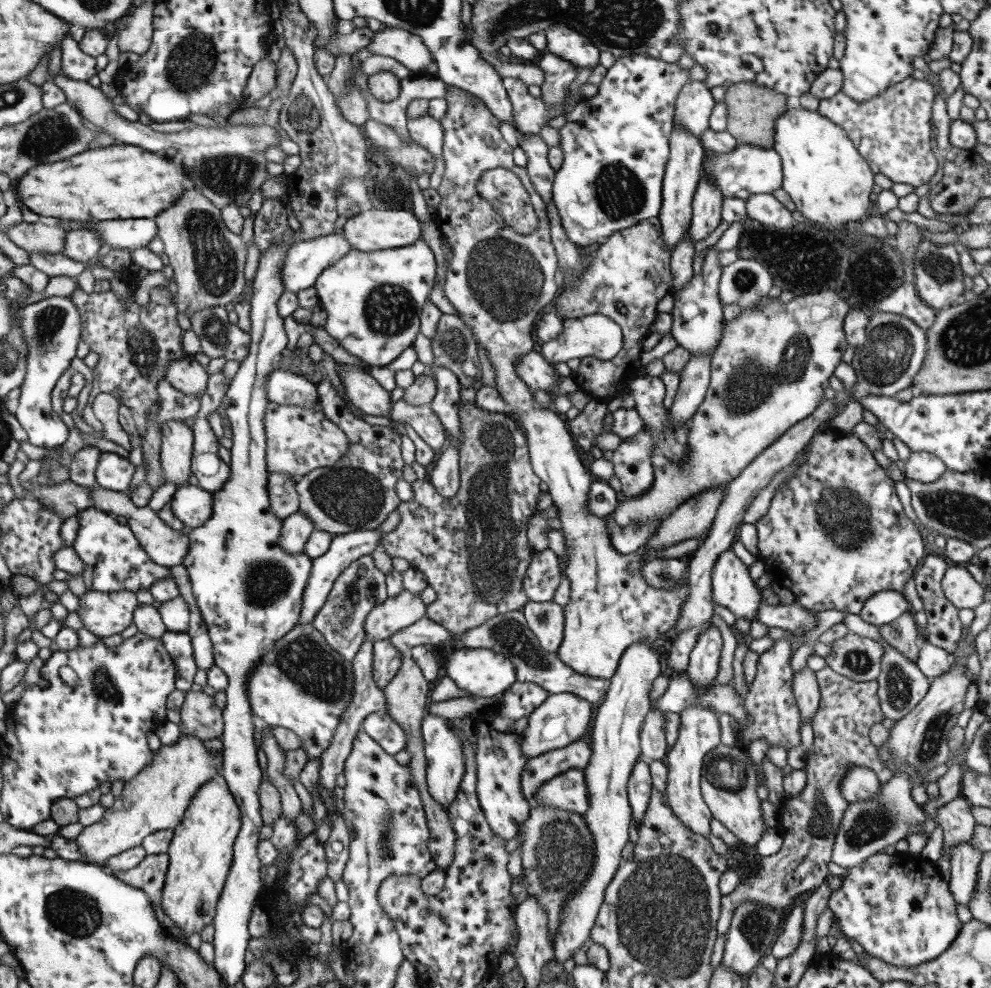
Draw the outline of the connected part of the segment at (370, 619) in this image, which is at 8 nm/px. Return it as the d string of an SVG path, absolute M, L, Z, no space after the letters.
M405 589L401 590L397 596L387 598L365 616L364 640L375 643L388 639L391 634L399 632L401 628L410 626L417 620L426 617L425 608L425 604L419 597L411 595Z

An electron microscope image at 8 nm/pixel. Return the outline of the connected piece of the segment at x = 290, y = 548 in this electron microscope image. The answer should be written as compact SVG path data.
M297 510L282 518L278 543L287 556L303 554L303 547L308 536L313 532L314 524L311 519Z

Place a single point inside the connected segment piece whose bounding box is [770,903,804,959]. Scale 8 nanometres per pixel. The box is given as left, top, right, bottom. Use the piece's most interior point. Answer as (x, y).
(785, 942)

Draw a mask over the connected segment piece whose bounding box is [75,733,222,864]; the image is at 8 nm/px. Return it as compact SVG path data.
M179 733L175 743L161 745L152 754L149 764L124 782L120 795L104 809L101 820L83 827L75 840L82 854L77 861L89 864L110 861L124 850L141 846L143 838L155 830L174 829L197 789L219 773L221 767L221 755L210 755L198 738Z

